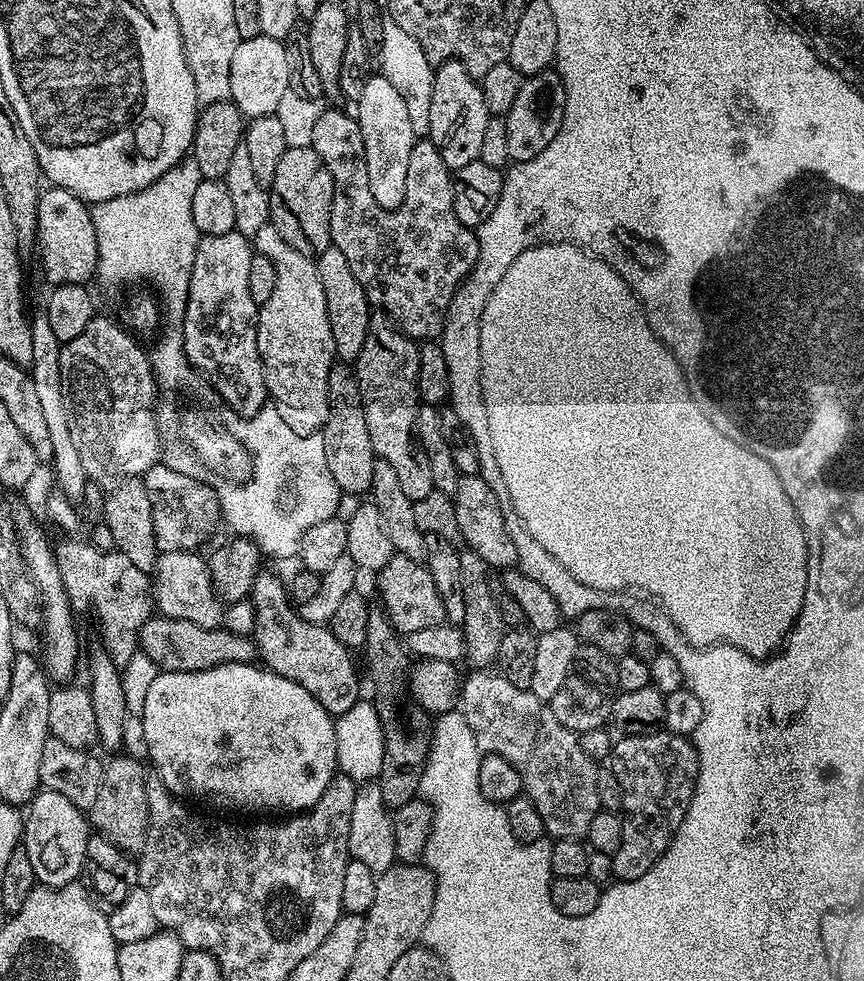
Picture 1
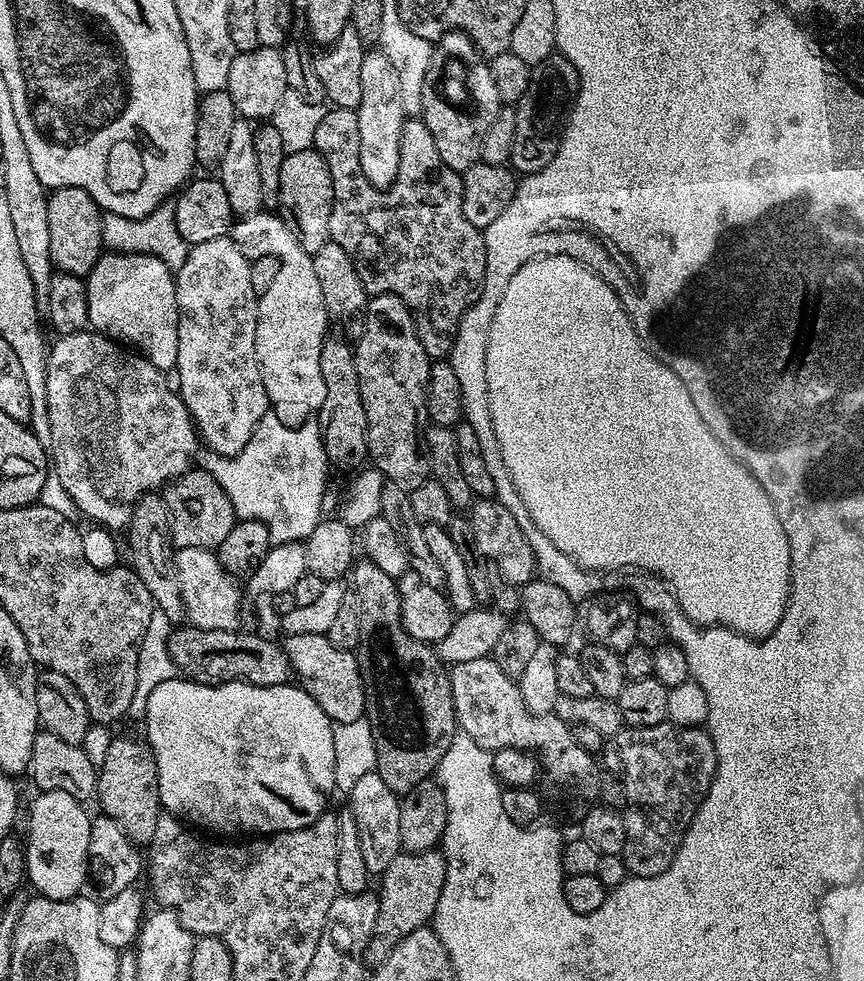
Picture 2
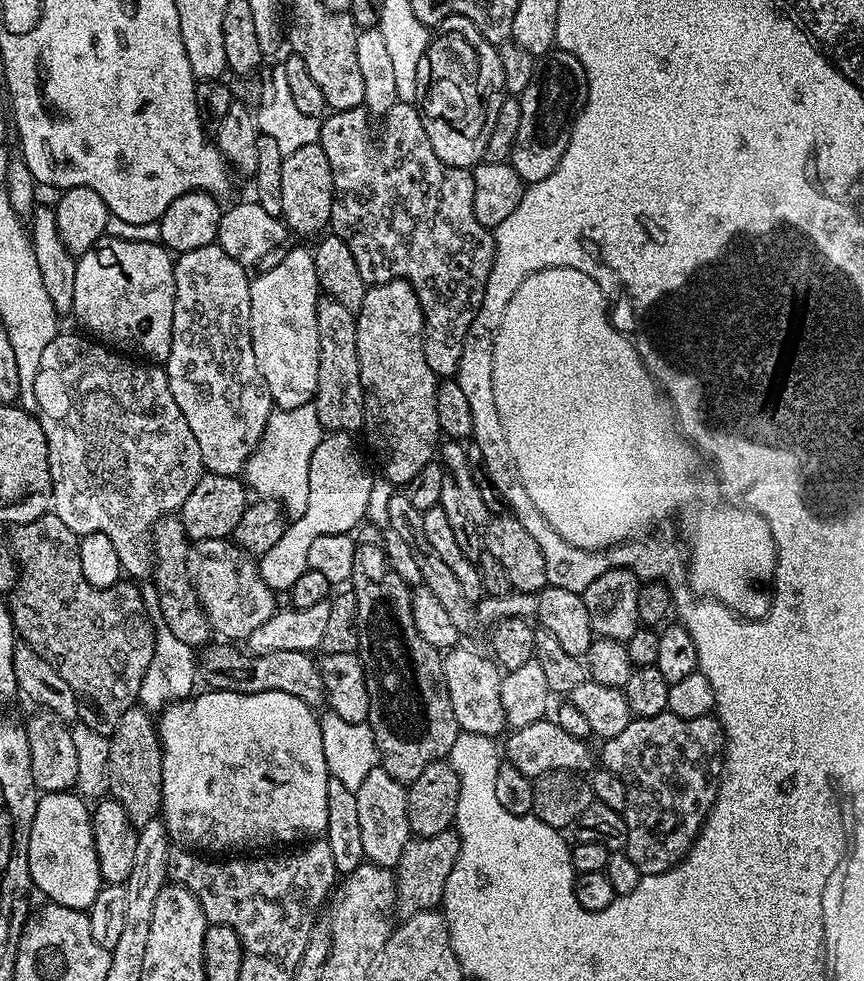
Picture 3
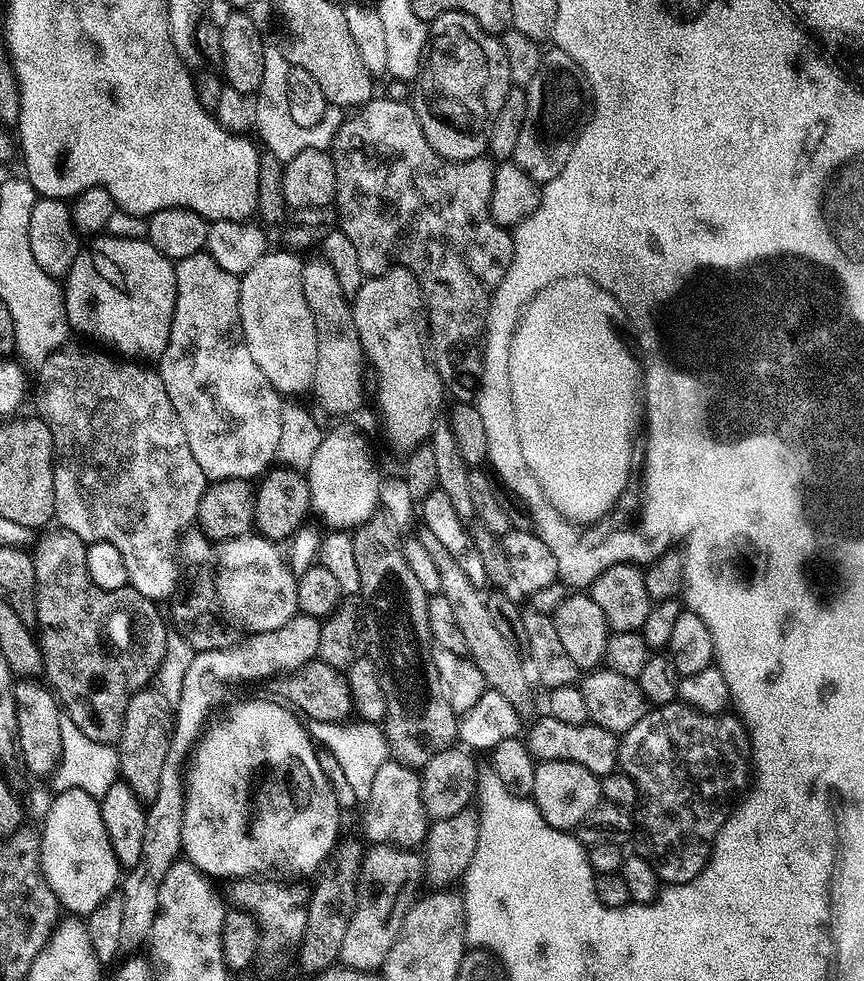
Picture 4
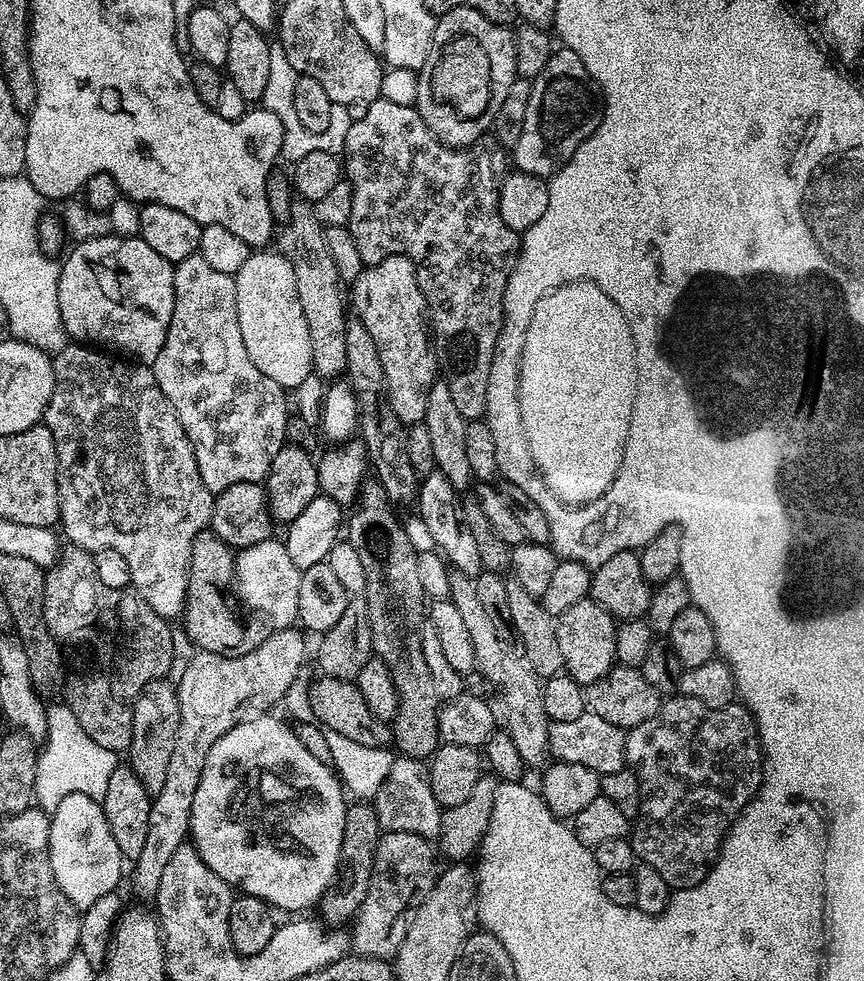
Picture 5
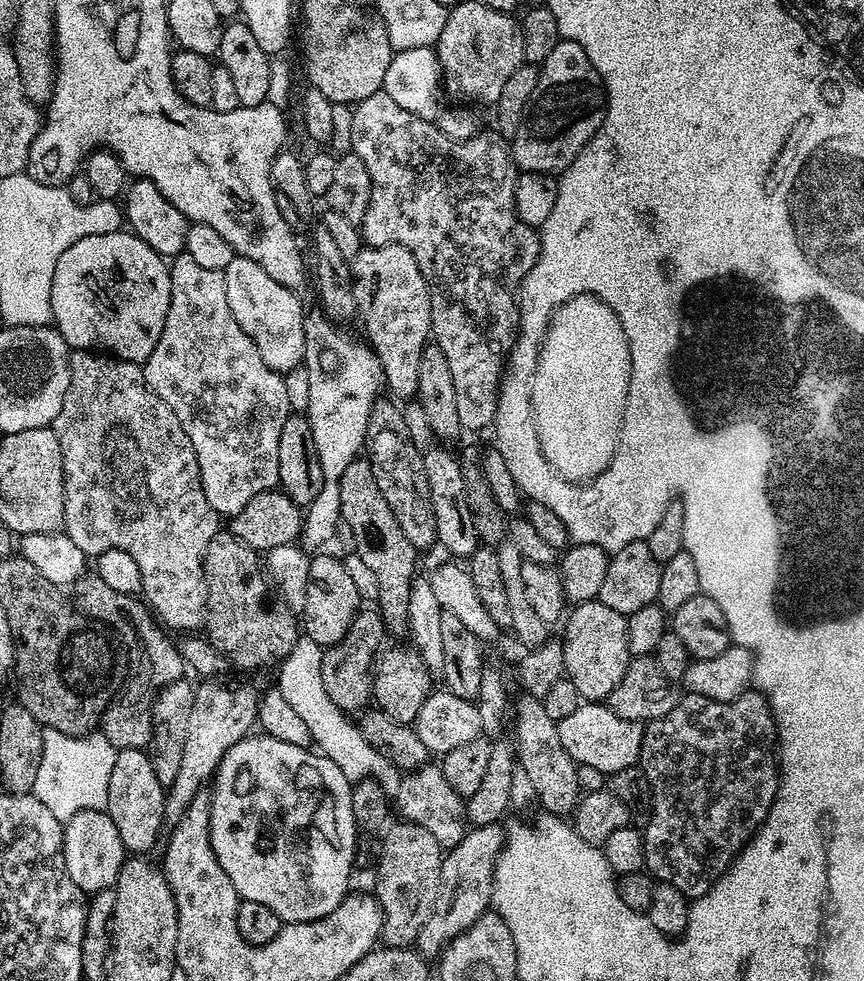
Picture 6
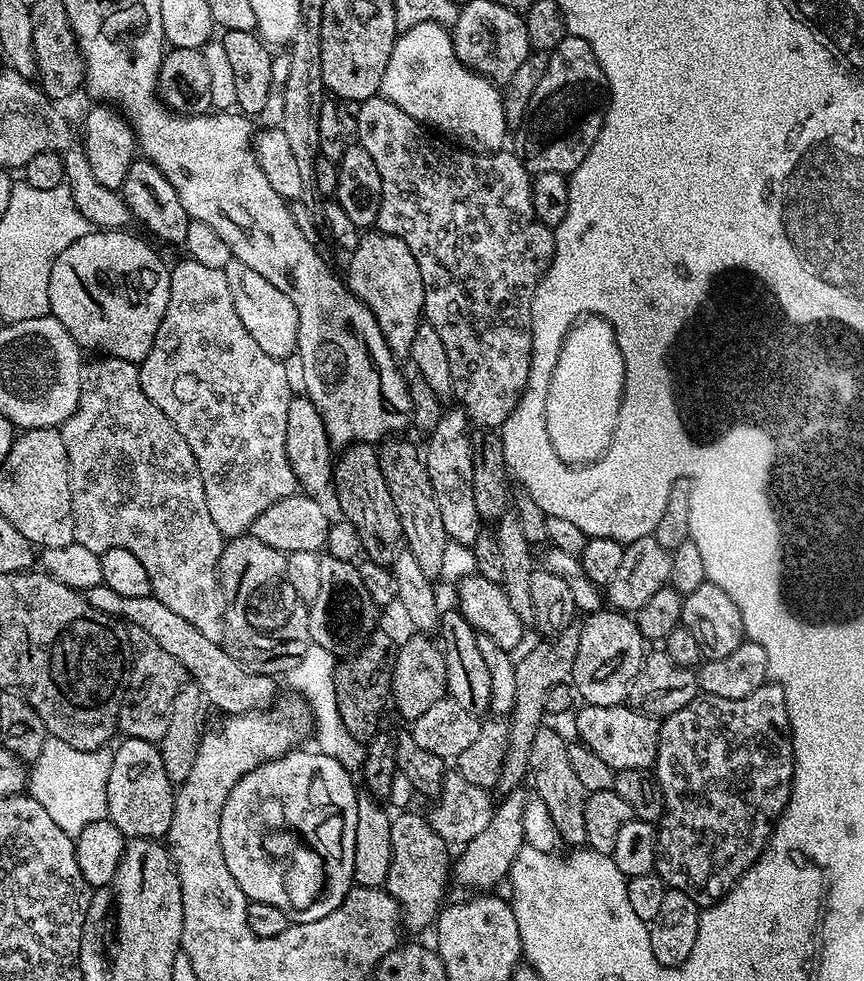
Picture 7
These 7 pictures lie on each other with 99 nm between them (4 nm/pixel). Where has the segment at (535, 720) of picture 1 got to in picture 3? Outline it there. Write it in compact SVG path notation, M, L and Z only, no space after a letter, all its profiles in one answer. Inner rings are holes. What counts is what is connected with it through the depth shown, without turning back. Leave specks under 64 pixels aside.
M457 646L443 653L444 680L448 684L450 694L450 706L454 706L454 718L458 722L461 732L473 732L483 736L499 737L499 732L503 733L506 728L502 702L500 701L500 681L502 672L499 667L487 655L479 656L476 652L471 652L465 646Z

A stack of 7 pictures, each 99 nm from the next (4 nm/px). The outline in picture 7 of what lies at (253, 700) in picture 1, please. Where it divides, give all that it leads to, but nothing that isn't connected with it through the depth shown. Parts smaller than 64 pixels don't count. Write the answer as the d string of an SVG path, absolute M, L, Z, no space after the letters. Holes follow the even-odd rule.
M293 750L284 756L274 757L272 760L266 760L258 767L250 770L230 790L226 798L226 806L222 806L222 854L226 854L226 866L230 866L230 874L234 874L234 882L242 886L244 895L249 901L270 902L270 906L278 906L297 924L314 922L318 918L326 918L334 910L342 906L342 902L348 897L348 893L354 887L352 875L354 874L354 834L358 830L358 802L356 797L358 789L352 785L353 773L342 766L334 758L330 758L324 752L313 750L313 752L300 752L304 750ZM296 868L296 884L288 884L288 872Z

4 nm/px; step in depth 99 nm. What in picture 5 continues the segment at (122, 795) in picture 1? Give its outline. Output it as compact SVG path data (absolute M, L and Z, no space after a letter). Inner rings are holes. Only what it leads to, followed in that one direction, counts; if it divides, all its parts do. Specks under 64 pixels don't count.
M167 679L152 680L141 690L140 697L132 708L132 741L126 753L128 767L134 770L134 774L138 774L142 786L146 786L151 797L159 794L162 785L166 783L166 766L170 762L170 753L174 751L179 721L175 687Z

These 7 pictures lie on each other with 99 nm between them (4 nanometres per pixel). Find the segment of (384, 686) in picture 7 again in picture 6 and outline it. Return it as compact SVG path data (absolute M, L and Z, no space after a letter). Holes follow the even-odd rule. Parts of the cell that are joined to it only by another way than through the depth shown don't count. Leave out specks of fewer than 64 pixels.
M364 606L354 618L346 638L342 638L342 642L332 645L331 648L324 649L322 682L326 686L326 694L330 694L330 698L343 712L360 714L373 703L372 677L385 643L384 632L386 633L384 617L375 607Z

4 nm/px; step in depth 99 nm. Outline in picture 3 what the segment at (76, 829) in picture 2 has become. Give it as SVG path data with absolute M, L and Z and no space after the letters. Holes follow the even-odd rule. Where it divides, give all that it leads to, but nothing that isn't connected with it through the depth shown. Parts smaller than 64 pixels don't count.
M75 791L45 792L40 797L38 814L34 814L34 826L30 826L30 878L35 891L45 896L44 900L62 907L87 910L94 898L98 898L102 881L98 870L98 854L94 848L92 814L89 805L84 805Z

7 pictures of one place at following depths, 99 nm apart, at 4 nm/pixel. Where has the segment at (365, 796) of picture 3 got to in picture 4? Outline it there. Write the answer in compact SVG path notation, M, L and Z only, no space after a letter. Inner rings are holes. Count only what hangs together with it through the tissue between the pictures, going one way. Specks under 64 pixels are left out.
M391 758L381 759L378 775L370 790L370 798L362 802L364 808L364 836L369 845L393 844L395 848L416 850L427 838L430 818L422 806L420 772L407 768Z

